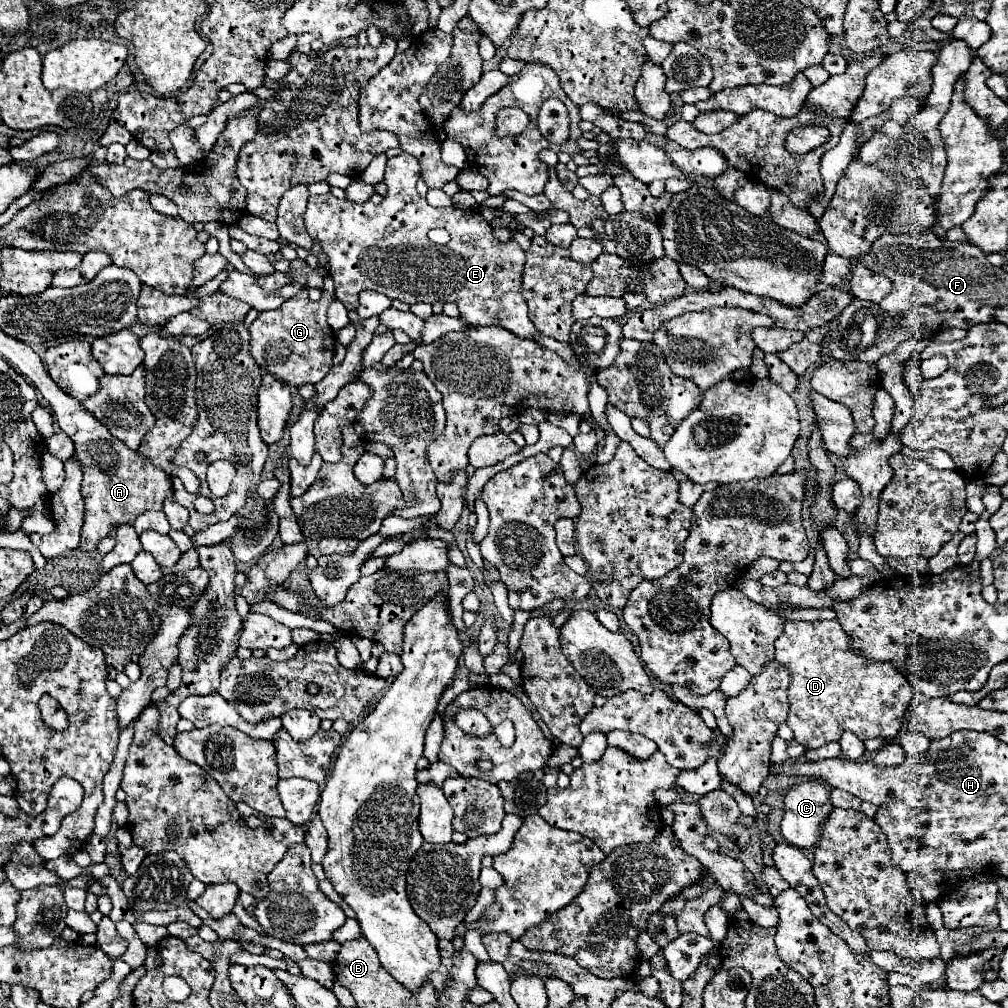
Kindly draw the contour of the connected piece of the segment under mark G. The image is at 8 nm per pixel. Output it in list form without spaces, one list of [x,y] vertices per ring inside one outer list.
[[[327,277],[323,287],[323,297],[311,301],[307,287],[303,287],[295,297],[285,301],[275,311],[261,311],[251,325],[251,355],[261,369],[273,373],[287,385],[319,383],[331,369],[331,359],[335,355],[335,331],[327,325],[327,309],[335,297],[333,281]]]

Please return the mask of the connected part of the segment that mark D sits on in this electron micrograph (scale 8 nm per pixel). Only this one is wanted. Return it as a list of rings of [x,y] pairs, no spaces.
[[[837,619],[833,621],[785,621],[783,635],[775,641],[775,659],[783,663],[791,675],[789,685],[789,717],[787,725],[795,733],[795,741],[805,749],[823,747],[829,741],[839,741],[843,731],[853,731],[859,739],[883,737],[893,739],[901,729],[909,701],[915,695],[911,683],[891,665],[881,661],[871,661],[851,649],[851,637],[843,633]]]

